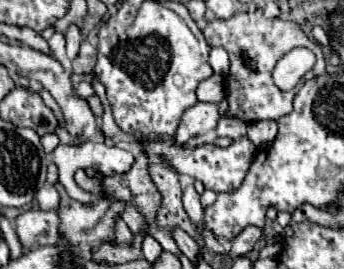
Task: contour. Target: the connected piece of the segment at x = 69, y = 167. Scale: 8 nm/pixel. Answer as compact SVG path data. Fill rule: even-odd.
M81 142L81 144L59 144L53 152L55 164L59 168L59 182L65 186L67 194L81 202L81 204L93 204L97 202L95 194L81 194L81 188L77 188L73 174L79 168L95 168L99 170L103 176L109 174L123 174L131 168L133 164L133 154L117 148L117 146L109 146L105 142Z

